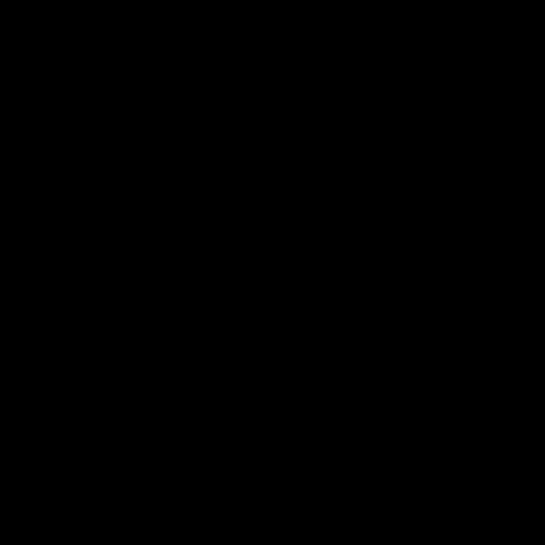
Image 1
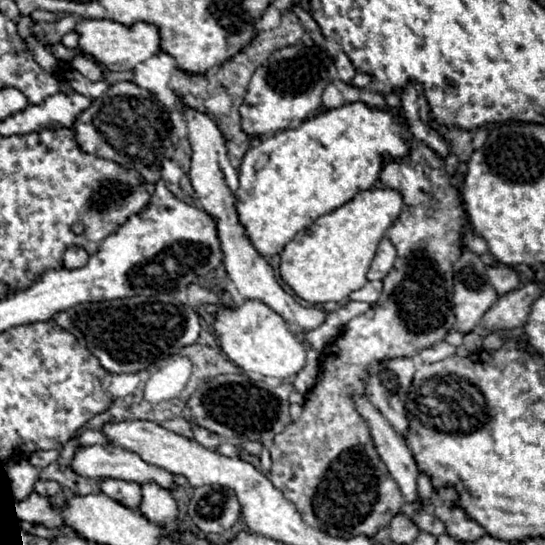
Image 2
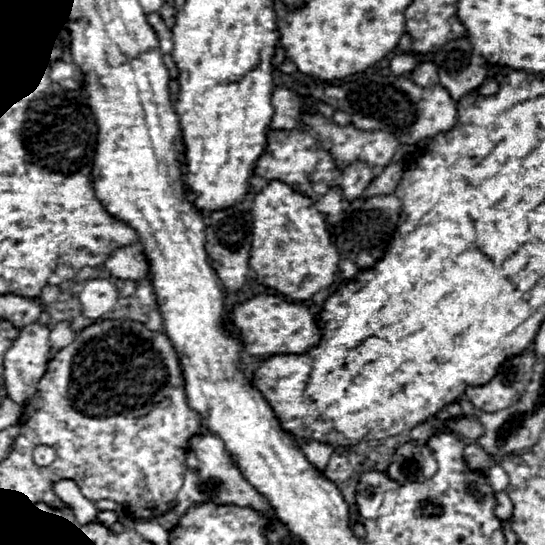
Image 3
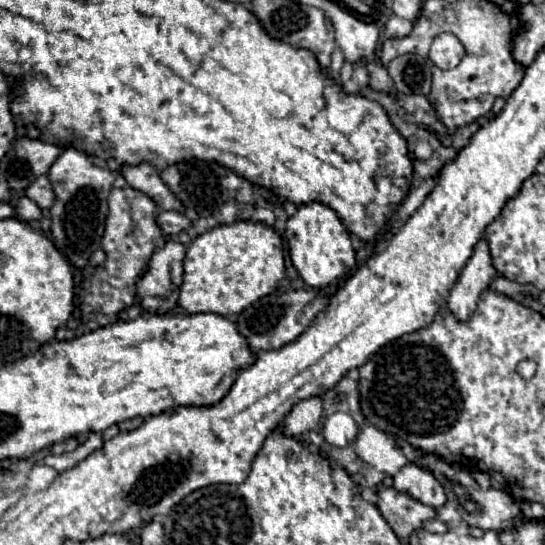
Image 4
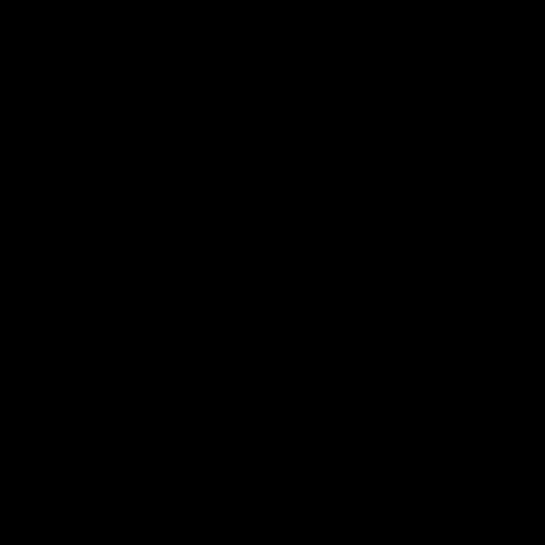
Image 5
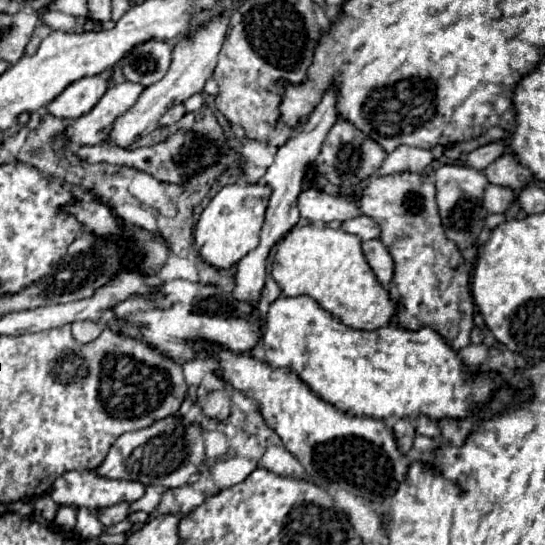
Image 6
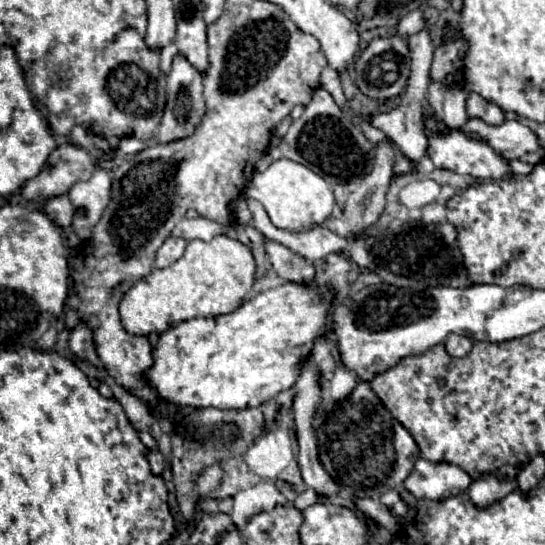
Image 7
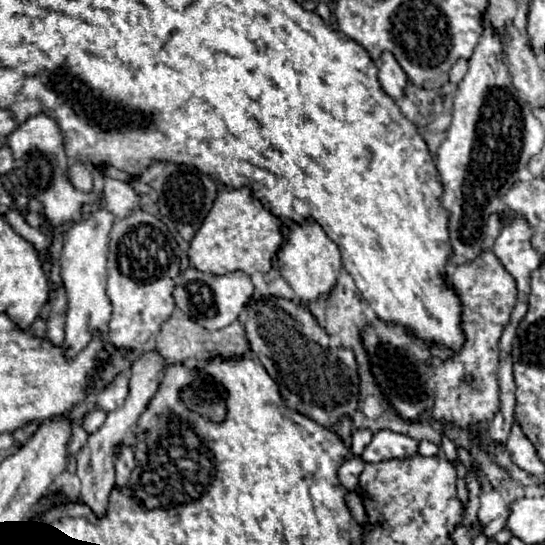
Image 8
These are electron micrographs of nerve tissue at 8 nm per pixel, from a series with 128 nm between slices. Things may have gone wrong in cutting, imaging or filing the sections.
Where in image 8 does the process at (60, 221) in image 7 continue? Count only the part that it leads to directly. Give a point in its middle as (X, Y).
(3, 162)

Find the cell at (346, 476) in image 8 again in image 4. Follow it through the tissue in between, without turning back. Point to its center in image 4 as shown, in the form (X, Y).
(405, 515)

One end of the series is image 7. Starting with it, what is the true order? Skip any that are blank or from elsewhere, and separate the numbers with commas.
7, 2, 6, 4, 3, 8

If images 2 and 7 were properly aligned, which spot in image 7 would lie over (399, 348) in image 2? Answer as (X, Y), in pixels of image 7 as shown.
(171, 166)

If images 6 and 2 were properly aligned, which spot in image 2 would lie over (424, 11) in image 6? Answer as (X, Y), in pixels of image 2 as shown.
(490, 483)

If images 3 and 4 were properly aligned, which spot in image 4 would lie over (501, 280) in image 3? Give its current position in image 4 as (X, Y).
(210, 53)

